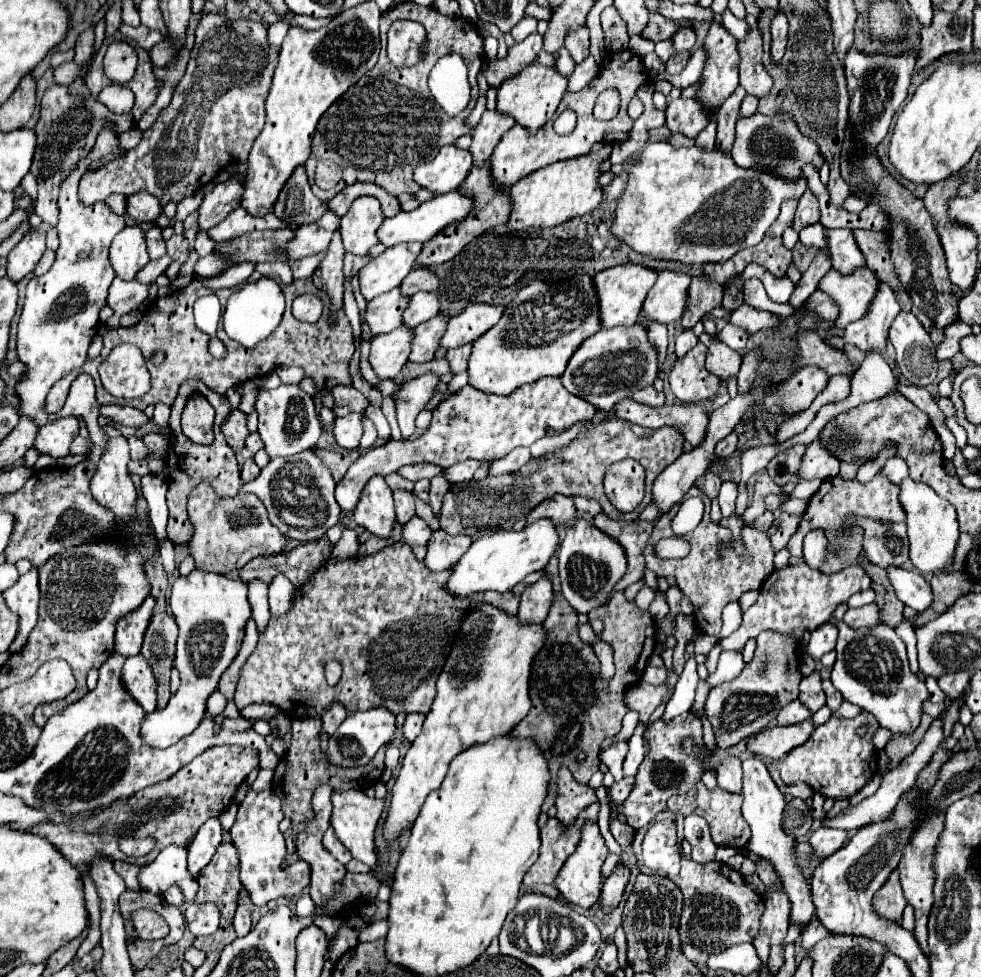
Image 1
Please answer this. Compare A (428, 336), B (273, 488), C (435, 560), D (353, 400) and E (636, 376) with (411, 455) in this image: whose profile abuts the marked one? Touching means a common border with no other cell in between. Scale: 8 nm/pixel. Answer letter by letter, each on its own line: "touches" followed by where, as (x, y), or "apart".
A: apart
B: touches (336, 498)
C: apart
D: apart
E: touches (576, 395)

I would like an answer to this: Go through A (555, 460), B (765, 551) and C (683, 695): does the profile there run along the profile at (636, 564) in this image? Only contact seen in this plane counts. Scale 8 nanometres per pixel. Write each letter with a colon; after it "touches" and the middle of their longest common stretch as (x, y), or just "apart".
A: touches (616, 519)
B: touches (642, 555)
C: apart

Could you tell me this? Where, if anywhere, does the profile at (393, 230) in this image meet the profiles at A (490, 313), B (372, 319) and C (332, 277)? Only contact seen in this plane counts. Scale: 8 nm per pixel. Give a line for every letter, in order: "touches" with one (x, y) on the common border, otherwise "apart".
A: apart
B: apart
C: apart

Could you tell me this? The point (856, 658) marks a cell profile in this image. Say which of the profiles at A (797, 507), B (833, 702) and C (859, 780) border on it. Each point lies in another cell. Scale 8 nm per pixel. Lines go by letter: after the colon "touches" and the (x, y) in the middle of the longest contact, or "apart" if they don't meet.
A: apart
B: touches (836, 688)
C: touches (872, 715)

